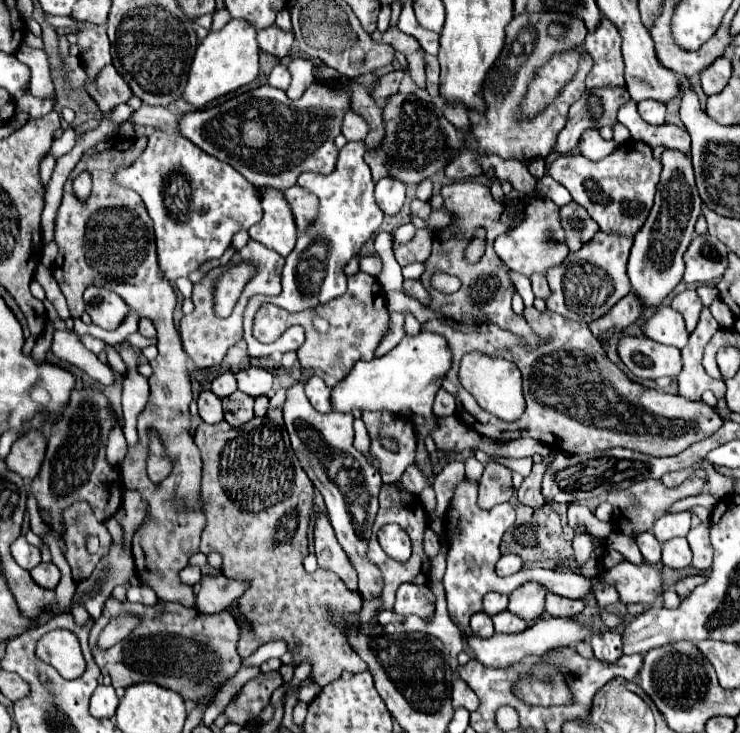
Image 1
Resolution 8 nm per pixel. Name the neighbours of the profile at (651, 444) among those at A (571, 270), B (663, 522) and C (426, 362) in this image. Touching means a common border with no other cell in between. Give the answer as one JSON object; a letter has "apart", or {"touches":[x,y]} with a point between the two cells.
{"A":{"touches":[566,318]},"B":"apart","C":{"touches":[448,348]}}

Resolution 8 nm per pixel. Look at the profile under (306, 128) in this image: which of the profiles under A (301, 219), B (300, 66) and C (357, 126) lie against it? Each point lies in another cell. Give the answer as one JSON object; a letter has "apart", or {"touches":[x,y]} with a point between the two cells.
{"A":{"touches":[290,187]},"B":{"touches":[300,95]},"C":{"touches":[341,119]}}

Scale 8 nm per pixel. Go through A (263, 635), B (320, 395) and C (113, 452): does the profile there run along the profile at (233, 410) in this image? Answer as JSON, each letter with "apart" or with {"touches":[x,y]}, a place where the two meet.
{"A":{"touches":[236,426]},"B":"apart","C":"apart"}

